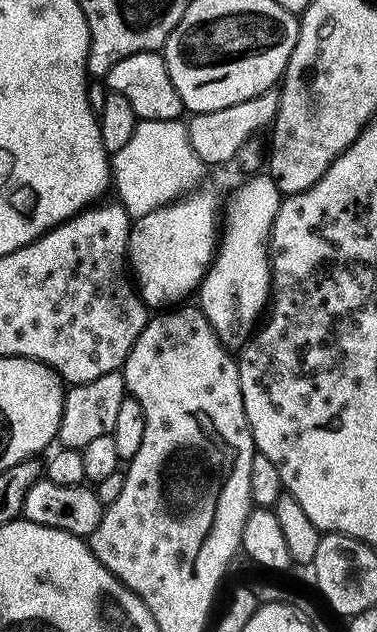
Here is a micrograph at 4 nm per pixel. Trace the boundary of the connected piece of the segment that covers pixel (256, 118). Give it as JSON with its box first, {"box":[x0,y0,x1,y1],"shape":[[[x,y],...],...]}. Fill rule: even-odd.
{"box":[185,90,278,166],"shape":[[[261,90],[258,96],[249,96],[246,100],[237,100],[234,104],[222,103],[216,108],[197,110],[193,117],[185,124],[185,133],[189,139],[189,146],[205,166],[210,164],[225,164],[236,157],[248,140],[270,127],[277,116],[278,93],[273,90]]]}

